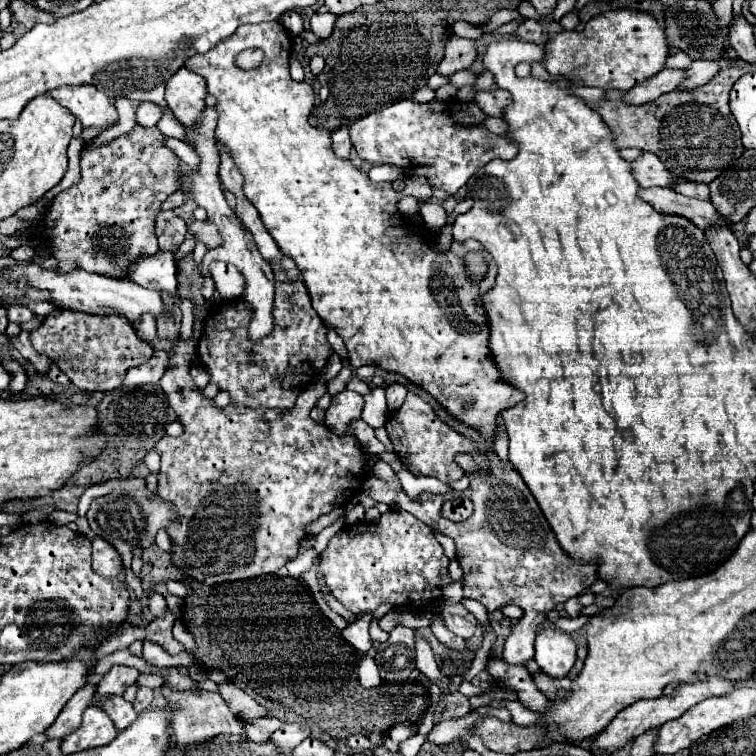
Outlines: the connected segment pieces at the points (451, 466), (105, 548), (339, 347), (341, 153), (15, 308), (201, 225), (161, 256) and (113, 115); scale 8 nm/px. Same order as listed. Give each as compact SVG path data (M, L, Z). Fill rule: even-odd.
M408 393L404 405L396 415L392 415L386 421L386 431L392 441L394 453L400 457L400 461L414 473L414 475L424 475L424 477L436 477L440 481L456 481L464 475L464 471L454 463L456 453L474 453L474 443L460 433L452 431L440 417L434 415L428 403L424 403L420 397L414 393Z
M102 537L92 539L92 567L102 577L116 577L124 569L120 553Z
M328 329L328 341L330 341L330 345L332 345L332 349L342 357L342 359L348 359L348 351L346 351L346 345L344 345L344 341L342 341L342 337L338 337L336 335L336 331L334 329Z
M340 127L336 131L332 131L332 147L334 153L342 159L348 159L352 143L350 143L350 135L348 135L348 127Z
M10 305L8 307L8 319L14 323L22 323L22 321L32 319L32 313L24 305Z
M206 219L206 221L194 221L190 227L188 227L190 235L196 239L196 241L202 241L206 245L206 249L214 249L222 243L222 237L218 233L218 229Z
M158 251L150 257L138 257L128 265L128 279L140 287L176 293L176 259L172 251Z
M94 85L58 87L48 95L52 99L58 99L58 103L72 115L76 115L76 119L80 119L84 127L112 127L118 121L116 107Z

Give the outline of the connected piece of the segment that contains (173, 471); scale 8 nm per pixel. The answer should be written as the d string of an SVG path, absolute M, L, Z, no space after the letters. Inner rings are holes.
M142 315L142 319L138 319L134 323L136 335L140 339L144 339L144 335L148 335L148 341L154 349L164 349L170 353L170 369L164 373L164 377L160 379L160 385L164 389L164 393L168 395L168 401L172 405L172 409L178 413L178 421L184 425L184 433L180 437L162 437L156 443L156 451L160 455L160 473L158 473L158 495L174 505L174 511L178 515L178 519L174 519L174 523L168 525L168 537L172 541L172 563L190 579L196 579L202 585L220 585L220 583L230 583L230 581L242 581L242 579L252 579L252 577L260 577L260 575L268 575L268 573L276 573L280 567L284 567L290 559L296 557L298 553L298 543L306 537L306 525L314 519L318 519L320 515L328 515L332 509L336 507L346 507L348 501L352 501L356 495L360 495L364 481L368 479L368 457L364 453L364 449L358 445L358 441L354 437L338 437L334 433L330 433L322 423L316 423L310 417L310 411L321 398L319 387L311 384L300 392L297 401L292 409L250 409L244 405L228 405L224 409L218 409L214 405L214 399L206 399L202 395L202 389L198 389L190 377L190 363L196 355L196 347L198 341L196 339L182 339L180 335L176 339L158 339L156 335L156 319L152 315Z

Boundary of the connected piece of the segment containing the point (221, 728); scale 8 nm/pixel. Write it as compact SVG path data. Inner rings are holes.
M162 687L162 695L168 699L168 707L174 709L174 713L170 717L170 727L172 727L172 737L176 739L176 743L182 749L204 743L220 733L236 733L246 739L244 721L228 709L228 705L224 703L224 699L218 693L208 693L208 691L182 693L182 691L172 691L168 687Z

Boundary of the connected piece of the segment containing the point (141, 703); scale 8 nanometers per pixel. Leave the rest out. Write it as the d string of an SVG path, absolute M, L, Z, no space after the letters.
M140 687L140 689L138 689L138 697L136 697L136 701L134 701L134 709L136 709L138 713L142 713L146 707L150 707L152 697L154 697L152 689L148 689L148 687Z

